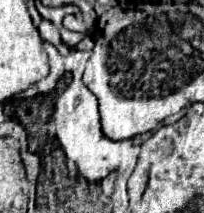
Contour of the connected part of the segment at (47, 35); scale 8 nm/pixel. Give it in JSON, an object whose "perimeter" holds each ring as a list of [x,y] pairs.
{"perimeter":[[[42,20],[42,22],[40,22],[40,26],[38,26],[38,32],[40,32],[42,40],[53,44],[61,55],[66,56],[70,53],[70,48],[62,42],[60,32],[58,32],[58,28],[56,28],[52,22]]]}

